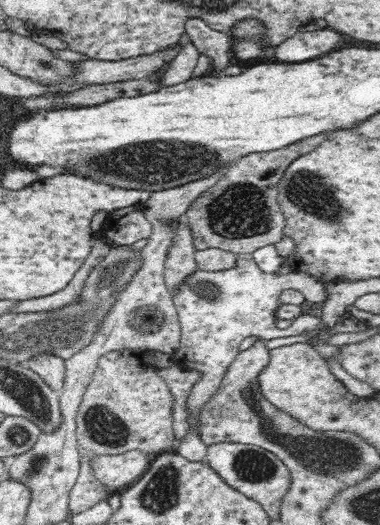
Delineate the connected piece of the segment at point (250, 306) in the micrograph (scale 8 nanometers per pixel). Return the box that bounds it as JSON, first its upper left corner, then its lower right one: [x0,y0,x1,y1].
[171,255,339,411]

